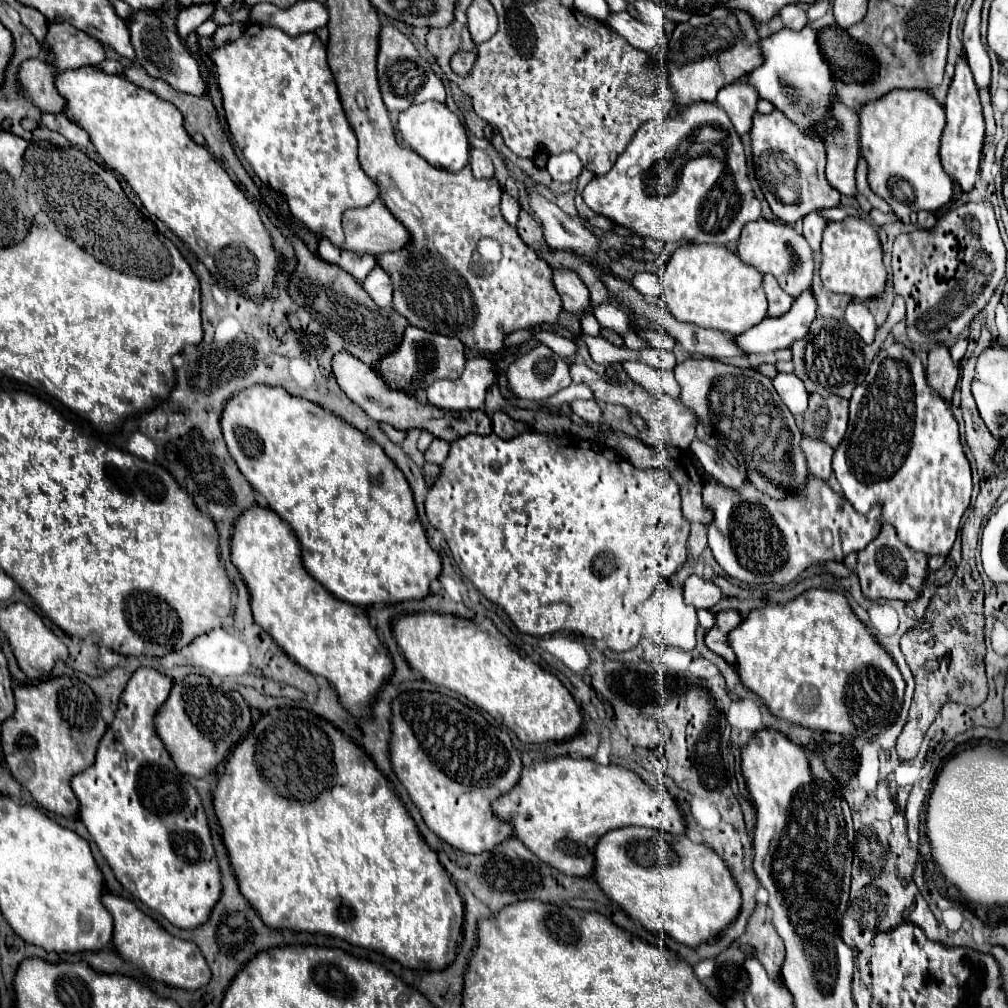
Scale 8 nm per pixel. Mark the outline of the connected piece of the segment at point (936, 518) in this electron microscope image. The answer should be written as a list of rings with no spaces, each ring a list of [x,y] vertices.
[[[889,343],[877,353],[869,365],[865,383],[857,385],[851,395],[849,425],[845,439],[833,453],[833,471],[843,487],[845,497],[861,513],[881,503],[881,523],[891,523],[899,539],[917,549],[933,555],[949,555],[959,521],[969,507],[971,499],[971,469],[959,441],[959,427],[951,407],[929,387],[921,359],[899,343]]]

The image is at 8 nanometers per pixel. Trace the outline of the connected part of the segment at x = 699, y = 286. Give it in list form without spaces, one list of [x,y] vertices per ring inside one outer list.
[[[689,243],[675,249],[659,274],[659,281],[661,297],[677,321],[689,321],[737,337],[767,315],[763,275],[755,267],[741,263],[739,255],[723,245]]]

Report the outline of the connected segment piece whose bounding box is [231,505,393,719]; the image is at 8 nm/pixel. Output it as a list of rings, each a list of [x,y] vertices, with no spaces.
[[[253,505],[235,523],[235,533],[231,537],[231,561],[247,581],[251,591],[251,609],[255,621],[273,637],[273,641],[287,651],[301,667],[315,675],[323,675],[337,691],[339,701],[349,713],[371,719],[369,709],[373,699],[385,681],[393,675],[393,659],[387,647],[379,641],[377,631],[371,627],[367,611],[363,607],[335,599],[321,583],[317,583],[303,567],[299,541],[293,529],[271,509]]]

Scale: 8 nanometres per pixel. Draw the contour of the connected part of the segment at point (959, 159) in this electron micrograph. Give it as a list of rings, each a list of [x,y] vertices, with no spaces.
[[[961,57],[955,65],[955,75],[949,85],[947,99],[945,99],[943,107],[945,107],[945,115],[947,115],[947,123],[945,123],[943,137],[941,137],[941,149],[939,149],[939,155],[943,159],[943,169],[955,181],[959,181],[963,191],[971,191],[977,181],[977,173],[979,173],[985,123],[983,123],[983,115],[981,115],[977,85],[973,81],[973,75],[971,75],[971,69],[969,69],[965,57]]]

